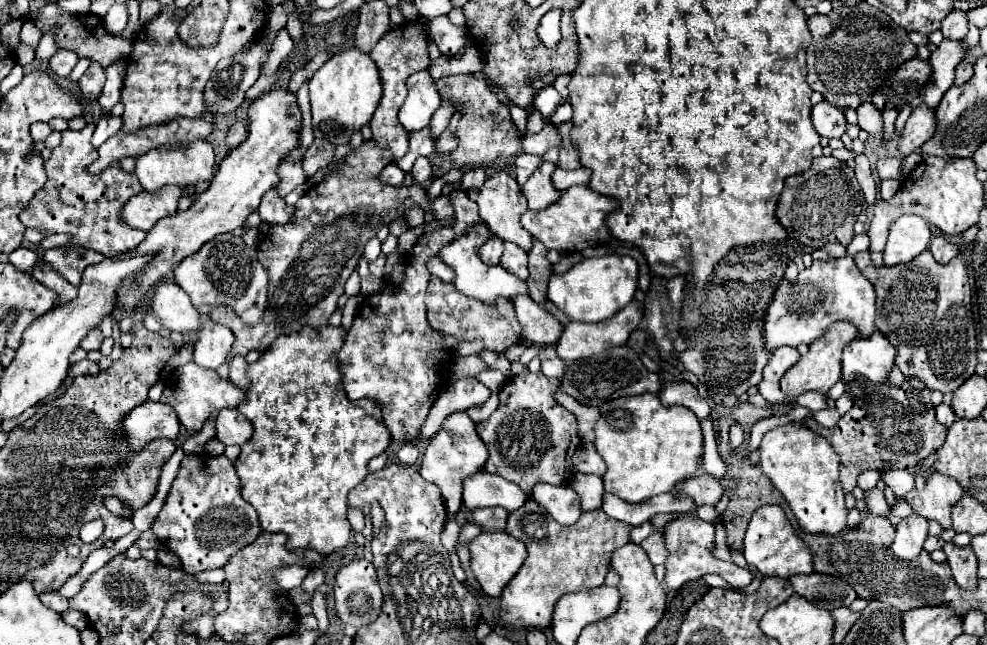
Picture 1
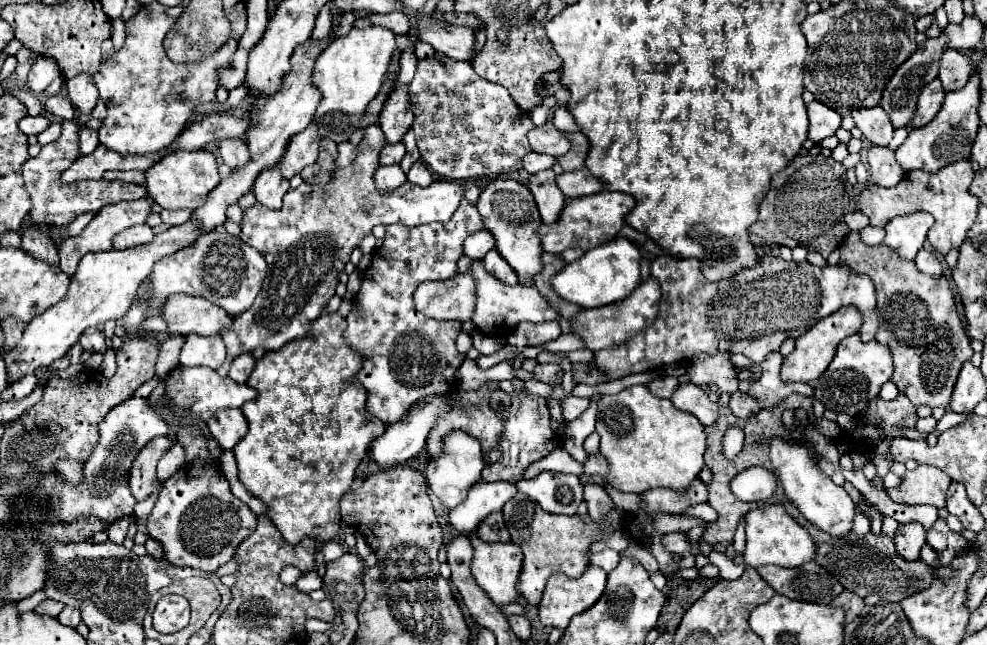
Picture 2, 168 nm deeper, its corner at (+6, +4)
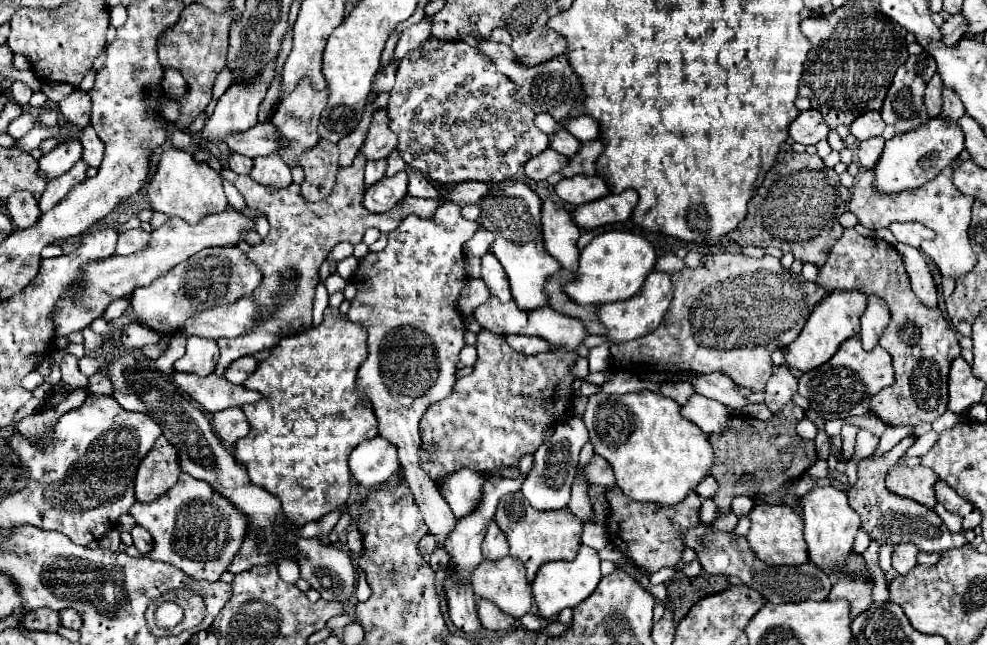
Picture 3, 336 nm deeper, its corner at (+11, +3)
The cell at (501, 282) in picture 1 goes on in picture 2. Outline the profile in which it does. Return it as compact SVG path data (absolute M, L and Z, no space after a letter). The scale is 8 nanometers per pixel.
M474 260L468 274L476 280L476 294L478 294L478 304L476 304L476 312L472 316L472 322L482 330L482 332L490 332L492 336L502 336L502 332L512 330L518 322L528 320L528 322L546 322L546 320L558 320L558 312L552 310L544 298L538 294L538 290L534 290L534 286L510 286L500 282L498 278L494 278L486 268L482 260Z

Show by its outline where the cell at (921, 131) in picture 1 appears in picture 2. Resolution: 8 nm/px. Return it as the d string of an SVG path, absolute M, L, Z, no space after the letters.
M932 80L930 84L926 84L918 96L918 104L916 104L916 112L914 112L914 118L912 118L912 126L910 128L918 128L918 126L926 126L934 116L936 112L940 110L944 102L944 90L942 90L942 84L940 80Z

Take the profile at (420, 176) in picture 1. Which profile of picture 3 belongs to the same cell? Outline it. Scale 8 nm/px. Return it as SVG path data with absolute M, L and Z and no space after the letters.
M409 169L409 195L425 197L425 199L439 199L441 197L441 193L417 169Z

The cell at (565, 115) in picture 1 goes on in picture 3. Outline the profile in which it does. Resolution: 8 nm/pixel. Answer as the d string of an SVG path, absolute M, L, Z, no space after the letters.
M591 115L573 117L565 123L565 129L579 141L593 141L599 137L599 123Z

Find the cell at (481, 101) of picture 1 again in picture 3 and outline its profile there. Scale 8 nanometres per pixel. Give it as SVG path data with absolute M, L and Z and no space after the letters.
M429 37L421 47L409 51L397 69L397 83L389 93L387 117L397 135L397 149L403 161L425 173L429 179L455 185L463 181L499 183L513 177L531 157L549 147L549 137L537 129L535 113L517 99L517 83L499 73L485 53L463 41L441 41Z

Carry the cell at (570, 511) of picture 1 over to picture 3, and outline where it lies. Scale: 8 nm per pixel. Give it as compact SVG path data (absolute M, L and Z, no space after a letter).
M581 417L567 419L559 423L551 435L549 441L541 443L541 447L533 455L533 467L523 481L521 493L525 499L539 511L551 511L551 509L563 509L569 503L571 497L571 483L577 471L577 457L581 447L587 443L587 427L583 425Z

